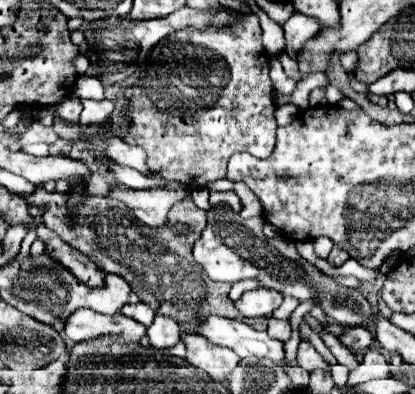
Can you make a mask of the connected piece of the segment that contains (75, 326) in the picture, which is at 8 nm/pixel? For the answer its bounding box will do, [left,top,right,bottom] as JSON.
[63,309,145,343]

